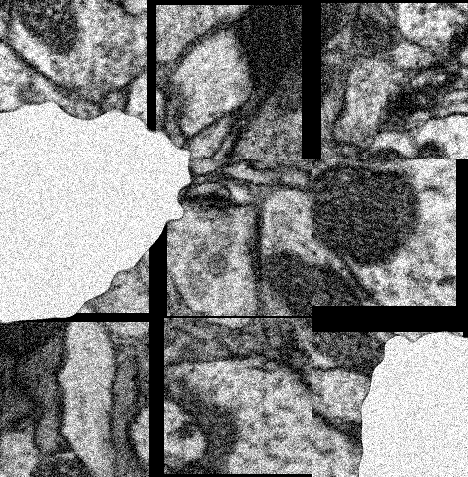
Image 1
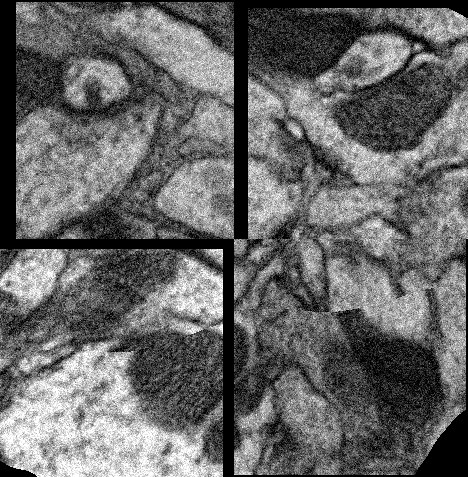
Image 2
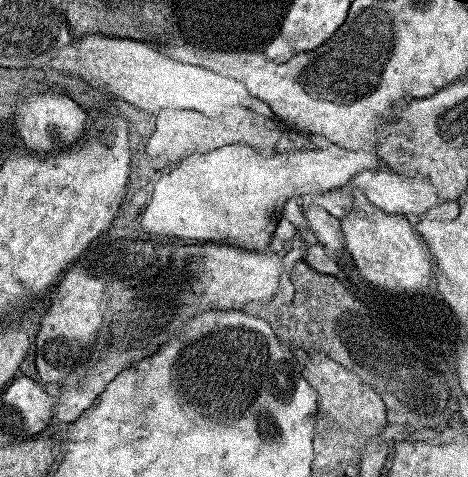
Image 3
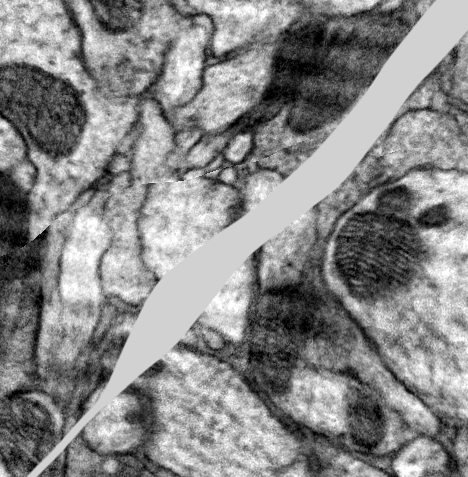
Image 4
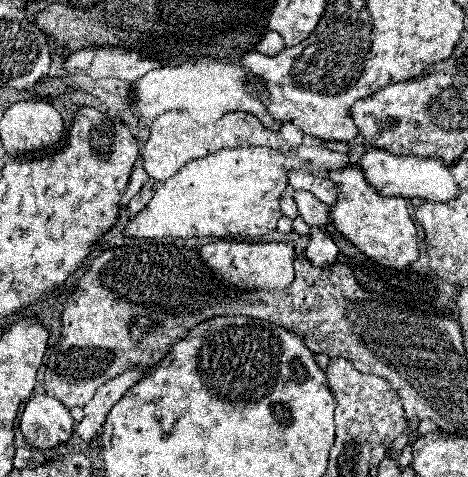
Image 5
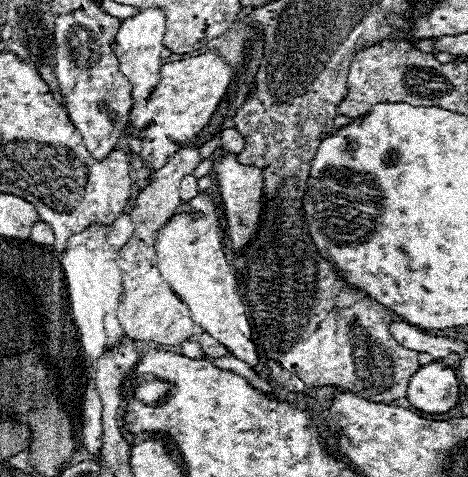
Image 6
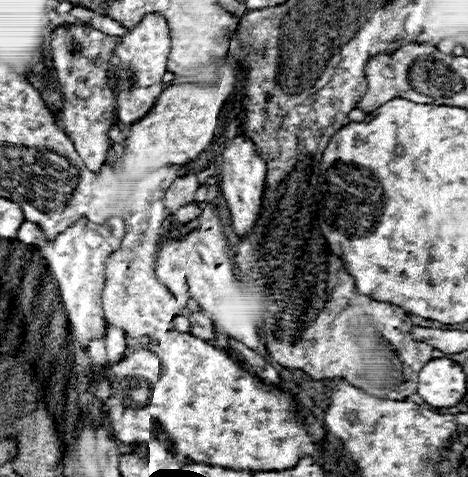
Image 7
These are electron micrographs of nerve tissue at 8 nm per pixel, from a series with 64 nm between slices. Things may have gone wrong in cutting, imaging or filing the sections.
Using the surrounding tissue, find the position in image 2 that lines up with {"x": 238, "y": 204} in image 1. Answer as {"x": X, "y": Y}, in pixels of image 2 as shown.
{"x": 248, "y": 247}

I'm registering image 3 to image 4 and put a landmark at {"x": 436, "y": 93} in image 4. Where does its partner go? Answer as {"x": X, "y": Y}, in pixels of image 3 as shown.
{"x": 404, "y": 429}

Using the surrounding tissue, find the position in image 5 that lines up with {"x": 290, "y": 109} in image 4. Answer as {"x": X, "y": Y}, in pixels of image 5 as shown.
{"x": 365, "y": 299}

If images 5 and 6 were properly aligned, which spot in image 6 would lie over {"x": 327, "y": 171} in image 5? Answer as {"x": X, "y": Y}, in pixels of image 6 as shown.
{"x": 161, "y": 165}

